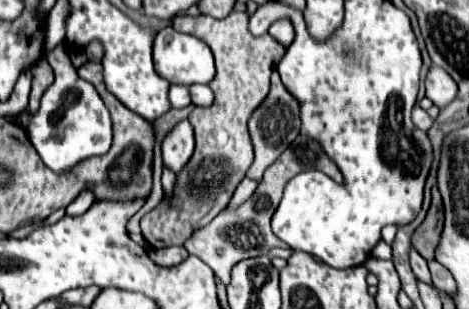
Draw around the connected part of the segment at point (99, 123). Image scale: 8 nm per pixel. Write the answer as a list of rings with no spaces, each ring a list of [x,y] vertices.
[[[50,53],[48,63],[54,69],[54,83],[46,89],[40,101],[40,109],[32,115],[28,125],[28,137],[40,159],[56,175],[72,171],[80,161],[104,155],[112,145],[112,119],[110,113],[96,93],[94,85],[84,81],[70,59],[62,53]]]

